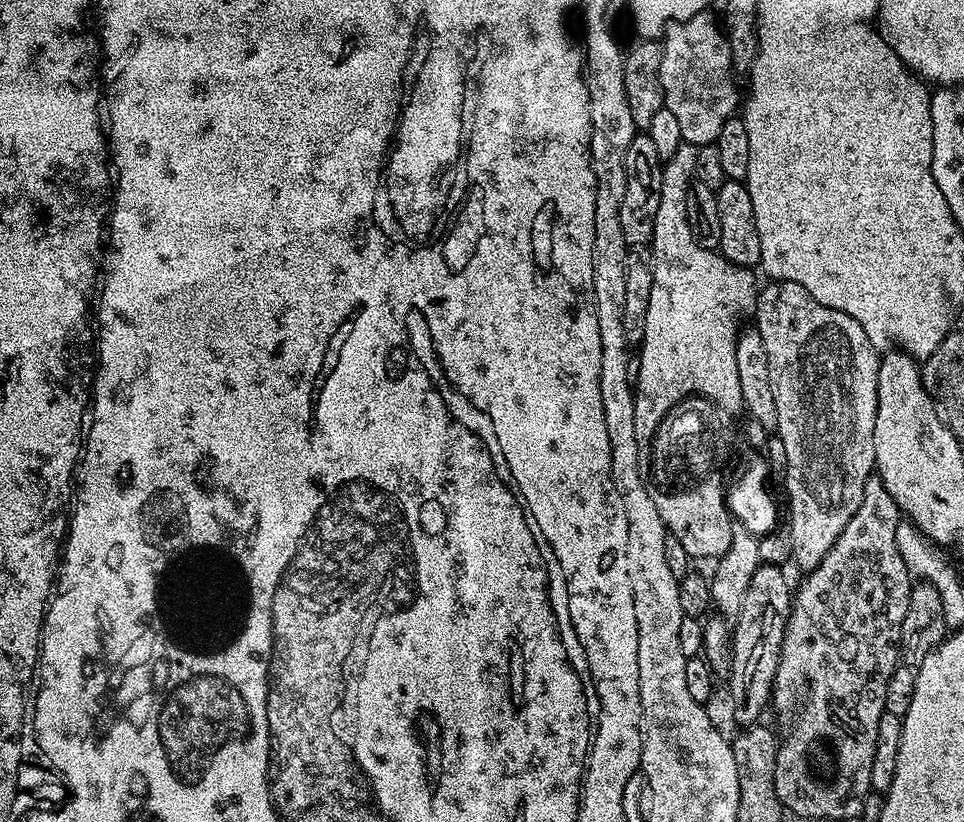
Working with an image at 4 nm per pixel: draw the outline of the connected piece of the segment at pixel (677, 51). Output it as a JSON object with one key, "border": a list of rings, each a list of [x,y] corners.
{"border":[[[702,11],[694,18],[668,25],[662,47],[664,53],[660,67],[660,81],[664,91],[664,107],[669,108],[675,115],[685,144],[697,146],[715,144],[718,134],[722,134],[722,126],[726,126],[730,117],[737,115],[738,105],[742,100],[742,96],[736,93],[730,46],[723,27],[718,23],[715,15]]]}

